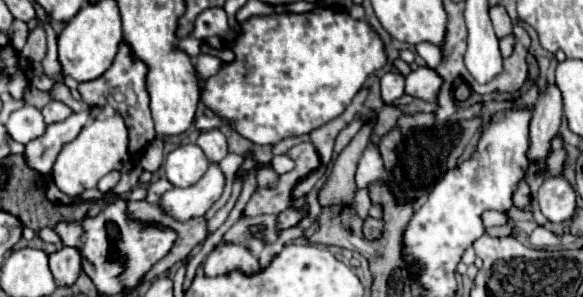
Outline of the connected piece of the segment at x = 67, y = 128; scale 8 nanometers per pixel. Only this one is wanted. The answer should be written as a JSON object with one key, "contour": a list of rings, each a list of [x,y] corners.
{"contour":[[[87,106],[81,112],[73,112],[67,120],[63,120],[59,124],[51,124],[43,136],[31,140],[25,148],[25,158],[27,158],[29,166],[35,168],[37,172],[41,172],[43,176],[47,176],[49,170],[53,168],[61,148],[65,144],[69,144],[71,140],[75,140],[77,134],[81,132],[81,128],[87,124],[89,112],[91,112],[91,106]]]}

